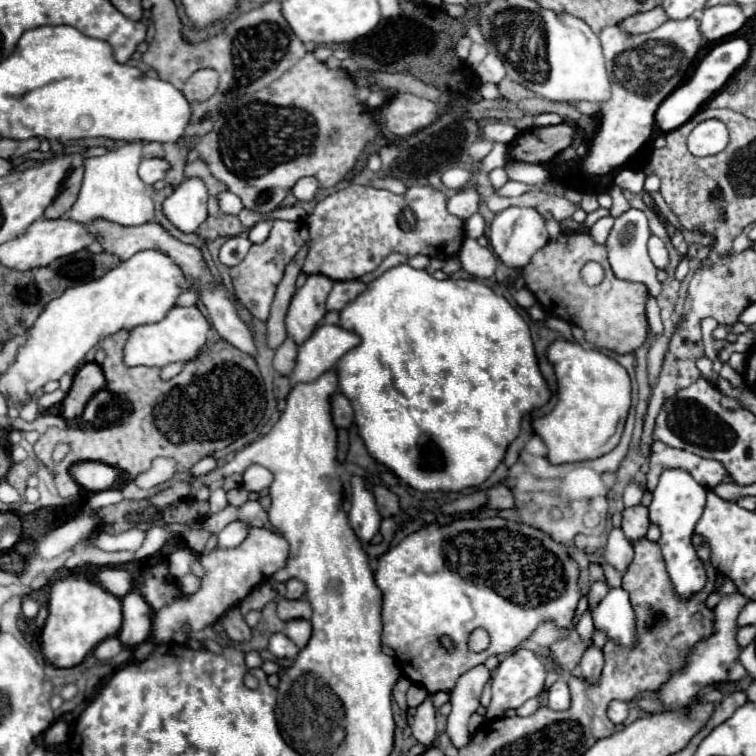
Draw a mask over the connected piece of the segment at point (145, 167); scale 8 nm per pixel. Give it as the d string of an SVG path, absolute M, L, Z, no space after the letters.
M144 158L140 162L140 168L138 168L138 176L142 178L144 184L154 184L158 180L164 180L166 176L166 170L168 170L168 162L162 160L162 158Z

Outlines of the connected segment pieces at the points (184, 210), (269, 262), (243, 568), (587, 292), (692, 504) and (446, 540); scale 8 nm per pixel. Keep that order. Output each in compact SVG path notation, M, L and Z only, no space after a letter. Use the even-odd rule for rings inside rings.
M188 178L164 200L162 212L182 234L192 234L208 216L206 200L208 192L204 182Z
M274 220L272 224L272 232L268 236L268 240L264 244L254 244L250 248L250 252L246 254L246 258L230 268L230 276L232 276L232 286L234 286L234 294L236 298L252 312L254 318L266 322L266 318L270 316L270 306L274 300L274 290L278 286L278 282L282 280L284 268L290 264L290 260L294 258L294 254L300 250L300 246L308 240L308 230L302 222L288 222L288 220Z
M250 528L248 538L232 550L210 550L200 554L200 564L206 574L202 578L202 588L196 594L180 596L174 604L154 612L152 620L152 642L168 644L176 632L198 632L206 626L212 626L226 610L238 606L238 602L250 594L250 590L266 582L276 570L286 566L290 546L286 538L264 528Z
M572 232L562 234L556 242L548 242L524 268L524 280L526 288L534 292L544 310L580 326L586 332L586 342L594 344L596 348L630 354L640 348L648 336L648 320L644 312L644 300L648 292L644 284L618 280L608 266L606 246L594 244L590 234ZM586 262L598 262L604 268L606 276L598 286L584 284L580 270Z
M668 468L662 472L660 482L652 494L652 502L648 506L650 522L660 526L660 530L662 530L662 538L658 540L658 544L662 548L670 580L674 584L676 594L682 598L694 594L696 586L700 586L700 578L706 578L706 570L692 546L694 526L706 506L706 492L708 490L702 484L698 484L690 476L690 472L686 472L682 468Z
M464 518L446 526L420 528L378 558L374 578L382 590L382 644L396 652L404 652L396 654L402 674L410 682L422 684L428 692L452 692L456 680L464 672L484 664L484 660L492 654L498 656L514 652L544 622L552 622L558 628L568 626L574 618L578 600L582 598L582 590L578 586L580 568L576 560L572 560L570 554L548 534L504 518ZM474 628L484 628L492 636L490 646L480 654L472 654L466 646ZM442 636L452 640L452 650L442 644Z

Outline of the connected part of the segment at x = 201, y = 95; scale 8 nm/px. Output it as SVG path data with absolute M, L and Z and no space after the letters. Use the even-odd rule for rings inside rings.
M198 70L188 78L182 92L190 102L204 102L218 90L218 84L216 70Z

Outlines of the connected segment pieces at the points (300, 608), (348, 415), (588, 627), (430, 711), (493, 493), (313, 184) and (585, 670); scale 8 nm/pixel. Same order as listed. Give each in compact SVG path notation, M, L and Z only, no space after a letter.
M302 598L302 600L280 600L280 602L278 602L278 616L280 616L280 620L284 620L284 622L296 620L296 618L310 620L310 618L312 618L310 602L308 602L306 598Z
M342 392L332 396L332 416L338 428L350 428L354 424L354 410L350 406L350 400Z
M586 610L586 612L582 614L582 618L578 620L576 630L578 630L578 636L582 638L582 642L584 642L584 644L592 644L594 624L592 624L592 614L590 614L590 610Z
M426 698L414 714L414 722L412 722L412 734L414 738L424 746L430 748L434 738L436 738L436 720L434 720L434 712L436 708L432 706L430 698Z
M500 484L498 488L490 488L490 490L488 490L488 504L490 504L492 508L502 510L502 508L514 508L514 506L516 506L516 500L514 500L512 490L510 490L508 486Z
M300 178L298 184L294 186L292 194L294 194L300 202L312 202L318 190L320 190L320 186L318 186L318 180L316 180L316 178Z
M588 646L582 660L580 660L582 678L586 678L586 682L598 682L598 678L602 674L602 666L604 666L602 650L596 646Z

